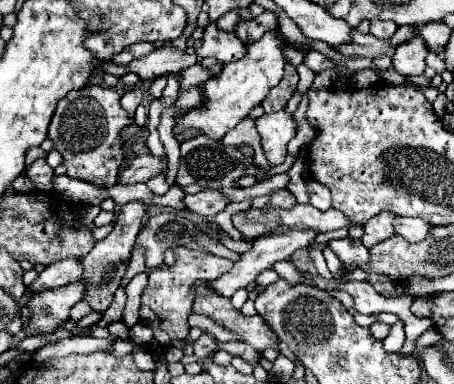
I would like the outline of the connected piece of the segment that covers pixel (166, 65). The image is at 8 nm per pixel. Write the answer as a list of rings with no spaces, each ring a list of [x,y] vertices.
[[[161,47],[161,49],[155,49],[147,55],[131,61],[128,65],[101,61],[100,67],[105,73],[111,73],[117,77],[121,77],[127,72],[133,72],[137,73],[143,81],[153,81],[161,75],[181,73],[183,67],[189,67],[195,61],[197,61],[195,53],[187,53],[177,47]]]

